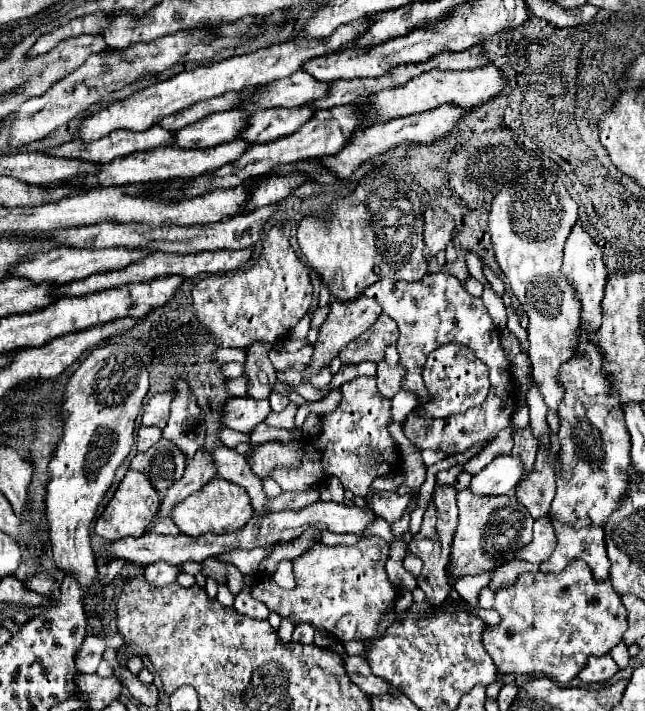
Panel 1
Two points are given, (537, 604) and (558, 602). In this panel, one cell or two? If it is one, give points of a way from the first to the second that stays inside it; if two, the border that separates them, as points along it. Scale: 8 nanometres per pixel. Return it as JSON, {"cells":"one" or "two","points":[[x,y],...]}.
{"cells":"one","points":[[547,600]]}

